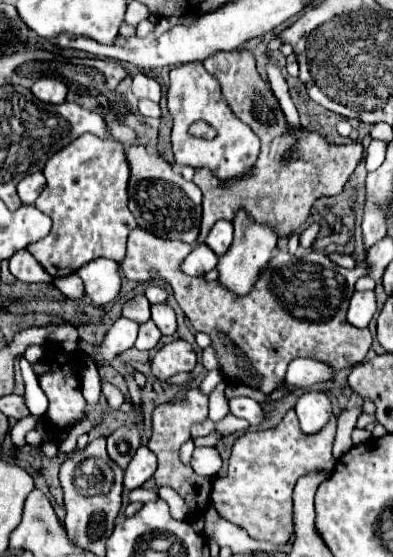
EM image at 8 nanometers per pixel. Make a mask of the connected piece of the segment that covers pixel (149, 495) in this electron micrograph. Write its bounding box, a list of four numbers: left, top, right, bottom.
[130,488,158,502]

